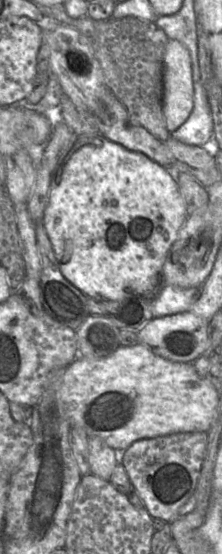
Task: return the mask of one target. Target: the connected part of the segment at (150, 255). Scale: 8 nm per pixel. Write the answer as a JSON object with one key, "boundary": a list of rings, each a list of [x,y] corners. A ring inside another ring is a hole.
{"boundary":[[[88,136],[91,139],[81,145],[71,148],[52,173],[48,202],[45,207],[42,222],[50,240],[54,255],[62,275],[73,286],[87,297],[101,297],[108,301],[120,301],[129,298],[143,299],[148,302],[155,300],[163,291],[166,284],[163,277],[163,265],[166,256],[177,238],[178,232],[187,218],[185,202],[179,192],[177,181],[167,169],[146,155],[129,150],[124,146],[99,136]]]}

